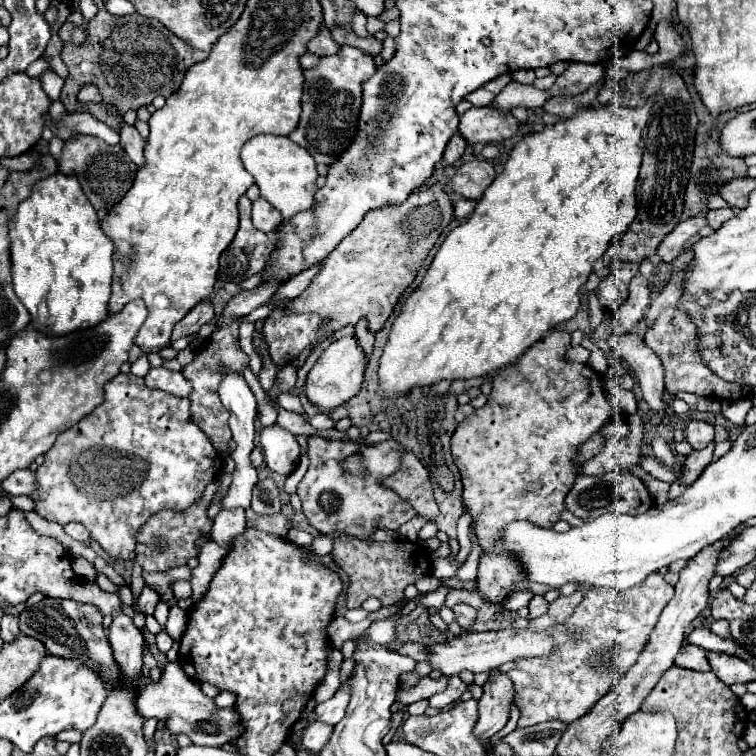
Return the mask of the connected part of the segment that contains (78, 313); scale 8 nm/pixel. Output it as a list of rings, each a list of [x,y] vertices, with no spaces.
[[[56,172],[46,180],[36,182],[32,196],[18,206],[18,212],[10,222],[10,240],[12,240],[12,248],[10,248],[12,280],[14,280],[16,296],[30,312],[36,312],[40,302],[46,302],[50,312],[50,318],[46,320],[44,326],[34,324],[36,330],[48,336],[62,336],[76,330],[86,330],[90,326],[98,326],[106,318],[110,318],[108,300],[110,300],[114,246],[102,232],[96,218],[96,210],[84,196],[74,176],[64,176]]]

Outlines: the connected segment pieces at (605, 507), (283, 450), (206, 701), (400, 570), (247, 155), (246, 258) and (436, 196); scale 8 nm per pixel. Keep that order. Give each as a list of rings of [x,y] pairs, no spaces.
[[[608,472],[602,476],[578,476],[572,490],[566,496],[566,508],[588,522],[606,512],[624,512],[624,514],[642,514],[654,504],[646,484],[630,472]]]
[[[274,424],[260,430],[258,444],[264,452],[264,462],[272,472],[290,476],[296,470],[300,458],[300,444],[294,434]]]
[[[168,662],[158,682],[150,676],[142,676],[138,686],[134,688],[134,706],[142,718],[164,720],[170,734],[186,734],[196,746],[218,748],[240,734],[240,728],[236,728],[238,714],[232,708],[218,710],[214,706],[214,700],[202,694],[200,686],[184,674],[178,662]]]
[[[352,536],[334,538],[332,558],[350,574],[350,586],[346,590],[346,606],[358,608],[370,596],[382,600],[382,604],[396,604],[404,596],[404,588],[416,584],[430,574],[432,564],[428,552],[414,542],[402,542],[398,548],[392,542],[362,542]]]
[[[254,136],[242,146],[242,164],[254,176],[260,196],[268,200],[276,210],[282,212],[284,220],[290,220],[298,212],[304,212],[314,206],[314,196],[318,192],[316,180],[318,170],[314,158],[308,154],[306,148],[292,142],[288,136]]]
[[[242,196],[238,200],[238,208],[240,208],[240,228],[232,244],[220,256],[218,274],[226,282],[242,282],[262,272],[276,248],[276,242],[268,234],[258,232],[254,228],[250,220],[252,202],[248,200],[248,196]]]
[[[440,182],[426,190],[412,192],[402,204],[368,212],[360,226],[330,252],[322,272],[288,308],[294,312],[320,314],[326,320],[324,336],[330,336],[346,324],[354,326],[364,316],[368,318],[368,328],[378,332],[394,312],[398,298],[416,278],[416,272],[436,244],[442,228],[448,226],[452,218],[454,206]]]

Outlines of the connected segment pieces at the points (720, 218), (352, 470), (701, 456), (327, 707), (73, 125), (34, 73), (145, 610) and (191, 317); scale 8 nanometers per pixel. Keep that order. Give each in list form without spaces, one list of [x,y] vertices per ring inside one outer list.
[[[724,208],[724,210],[708,210],[706,218],[708,218],[708,224],[718,230],[730,216],[734,216],[734,210],[732,208]]]
[[[358,456],[346,458],[346,462],[342,462],[342,466],[344,466],[344,470],[346,470],[348,474],[364,474],[364,472],[366,472],[364,466],[362,466],[362,460],[360,460]]]
[[[710,442],[702,450],[694,450],[686,458],[686,464],[684,464],[684,470],[682,470],[682,480],[686,484],[692,484],[702,474],[702,470],[712,462],[712,456],[714,456],[714,442]]]
[[[352,674],[344,680],[344,684],[338,688],[338,692],[334,694],[334,698],[322,702],[316,706],[314,714],[316,714],[316,720],[318,722],[324,722],[324,724],[338,724],[344,714],[346,714],[346,706],[350,702],[350,680],[352,680]]]
[[[76,112],[76,114],[66,114],[62,118],[62,122],[58,124],[60,128],[60,138],[66,140],[70,138],[72,132],[80,132],[80,134],[90,134],[90,136],[96,136],[100,140],[104,140],[106,144],[118,144],[120,136],[118,132],[110,130],[104,122],[96,120],[92,114],[88,112]]]
[[[40,57],[36,61],[34,61],[28,68],[26,69],[26,74],[32,77],[39,77],[43,72],[49,69],[49,63],[46,58]]]
[[[144,586],[142,594],[140,594],[140,598],[138,598],[138,608],[140,608],[140,612],[142,612],[144,616],[152,616],[154,606],[156,606],[158,600],[160,600],[160,596],[158,596],[152,588]]]
[[[208,300],[198,302],[198,304],[178,322],[178,326],[174,326],[172,340],[178,340],[178,338],[182,338],[182,336],[196,334],[204,324],[208,324],[208,322],[214,320],[214,318],[216,318],[216,312],[214,312],[212,302],[208,302]]]

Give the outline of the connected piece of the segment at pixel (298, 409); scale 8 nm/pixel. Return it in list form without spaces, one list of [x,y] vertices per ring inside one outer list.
[[[280,393],[278,396],[279,406],[301,415],[305,422],[309,422],[298,396],[291,393]]]

